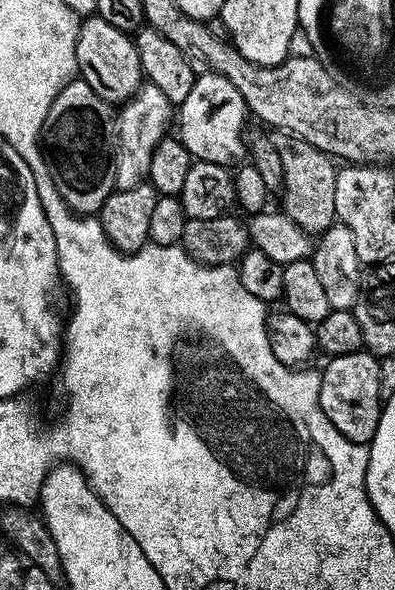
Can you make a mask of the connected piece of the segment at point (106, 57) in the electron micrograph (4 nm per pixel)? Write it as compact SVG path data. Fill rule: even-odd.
M89 16L81 22L75 44L76 73L80 81L91 84L105 102L123 104L142 85L137 43L126 31L107 24L107 20Z

